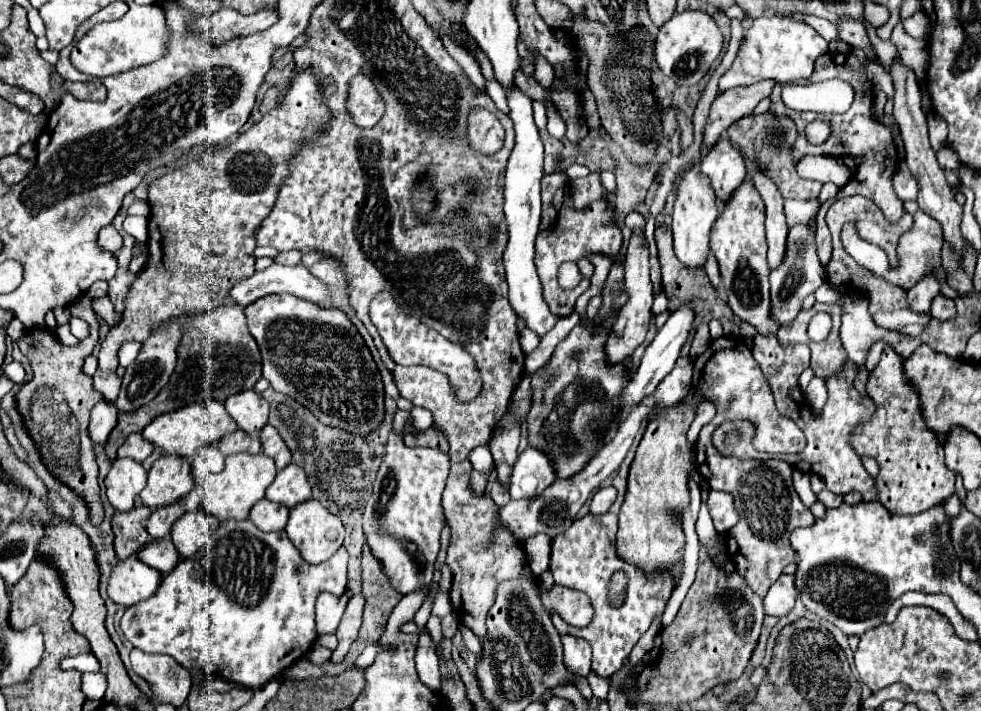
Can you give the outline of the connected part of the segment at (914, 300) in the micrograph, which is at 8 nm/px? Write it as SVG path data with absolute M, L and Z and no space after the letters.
M934 274L922 276L912 288L910 288L910 308L914 312L928 312L932 298L940 292L940 284Z

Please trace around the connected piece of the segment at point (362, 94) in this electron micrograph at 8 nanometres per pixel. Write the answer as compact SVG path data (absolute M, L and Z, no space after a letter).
M356 76L350 86L350 100L348 100L348 110L354 118L354 122L362 128L374 126L382 114L384 114L384 102L366 76Z

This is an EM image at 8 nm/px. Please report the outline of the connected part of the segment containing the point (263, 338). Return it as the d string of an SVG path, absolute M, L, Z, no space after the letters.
M272 294L244 310L250 334L262 352L262 376L274 390L292 396L322 424L348 434L368 436L382 424L384 384L380 370L364 338L342 310L322 308L292 294Z

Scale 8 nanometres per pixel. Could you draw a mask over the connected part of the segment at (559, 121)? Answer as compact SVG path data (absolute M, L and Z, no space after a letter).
M546 108L546 114L548 114L548 134L554 138L564 138L566 134L564 118L556 110L550 110L550 108Z

